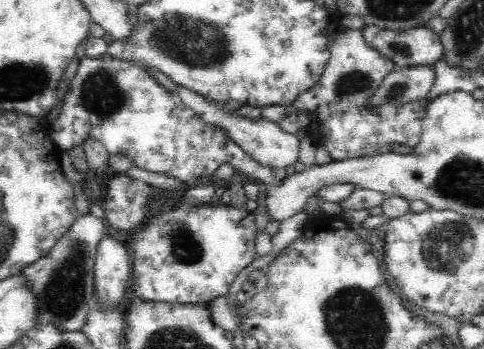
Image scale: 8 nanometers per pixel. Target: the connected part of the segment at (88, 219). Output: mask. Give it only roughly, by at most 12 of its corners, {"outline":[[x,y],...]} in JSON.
{"outline":[[80,214],[20,275],[36,324],[82,331],[106,223]]}

